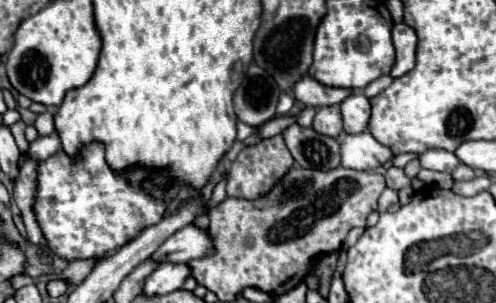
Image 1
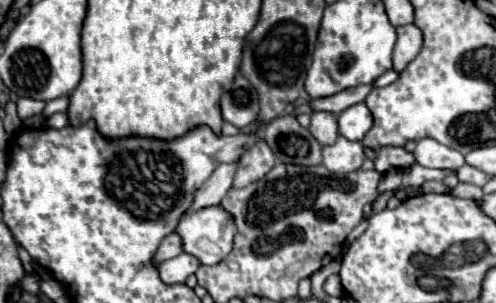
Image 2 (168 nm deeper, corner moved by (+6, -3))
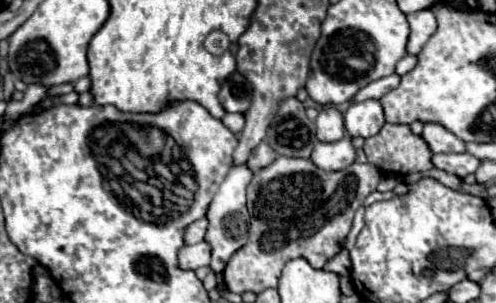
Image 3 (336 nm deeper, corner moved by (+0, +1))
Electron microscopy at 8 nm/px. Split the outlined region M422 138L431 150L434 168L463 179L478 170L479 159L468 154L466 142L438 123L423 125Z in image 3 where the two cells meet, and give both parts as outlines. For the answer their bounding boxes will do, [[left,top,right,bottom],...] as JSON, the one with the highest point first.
[[422,123,467,155],[431,153,480,179]]

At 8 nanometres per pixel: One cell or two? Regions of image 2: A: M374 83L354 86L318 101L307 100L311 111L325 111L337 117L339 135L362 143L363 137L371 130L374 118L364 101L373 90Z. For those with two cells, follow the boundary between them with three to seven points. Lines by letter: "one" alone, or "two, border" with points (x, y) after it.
A: two, border (363, 102), (359, 101), (350, 105), (336, 115)

